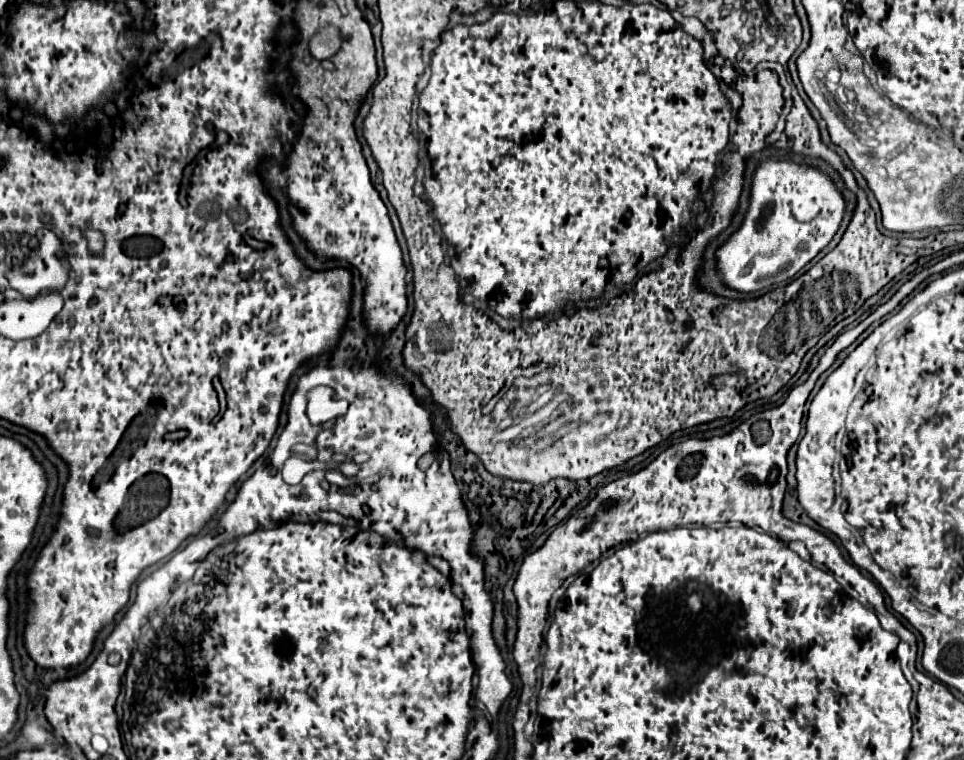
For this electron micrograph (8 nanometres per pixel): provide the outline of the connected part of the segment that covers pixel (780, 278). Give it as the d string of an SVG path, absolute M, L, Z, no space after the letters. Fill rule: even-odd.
M763 157L753 173L749 207L741 227L715 251L719 281L739 293L755 293L795 277L831 243L845 209L847 201L843 193L821 169L785 157ZM795 213L813 217L797 219Z

